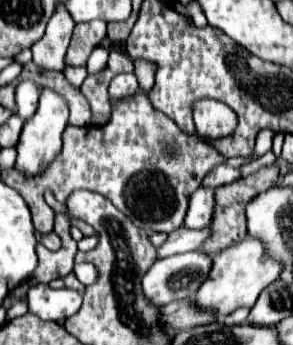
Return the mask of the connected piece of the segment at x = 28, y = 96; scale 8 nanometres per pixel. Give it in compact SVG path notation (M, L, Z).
M22 80L16 88L16 108L18 116L28 120L38 106L38 96L40 96L40 86L32 80Z

